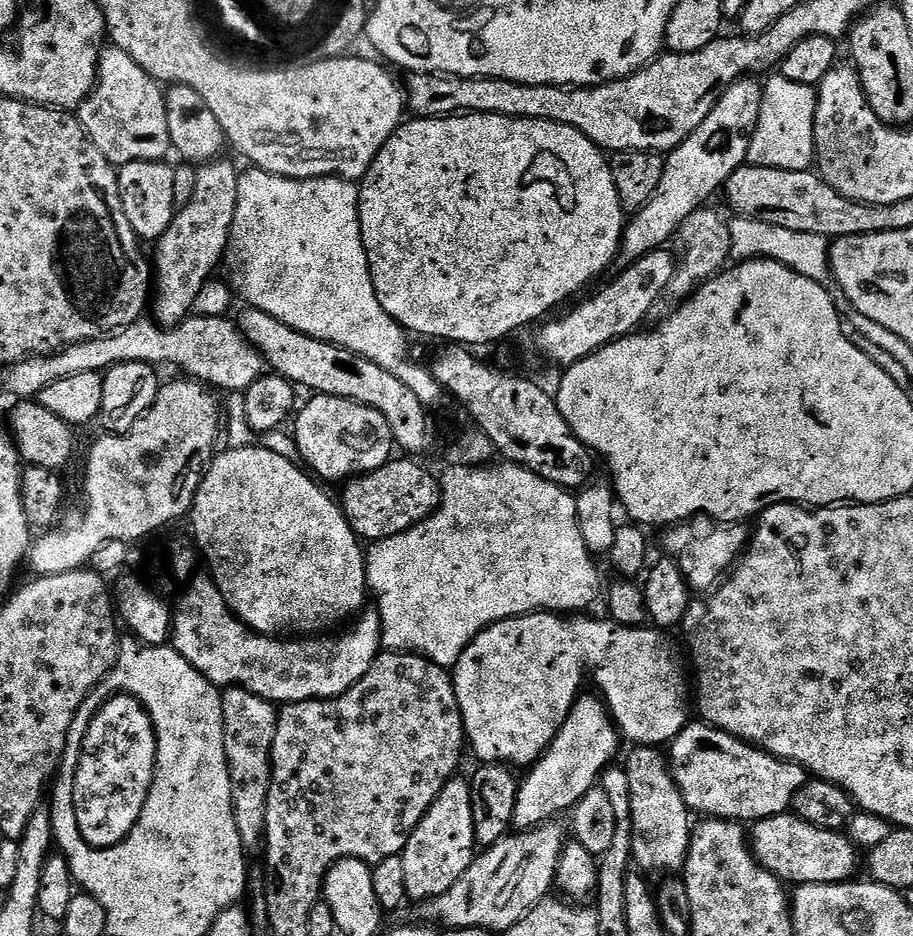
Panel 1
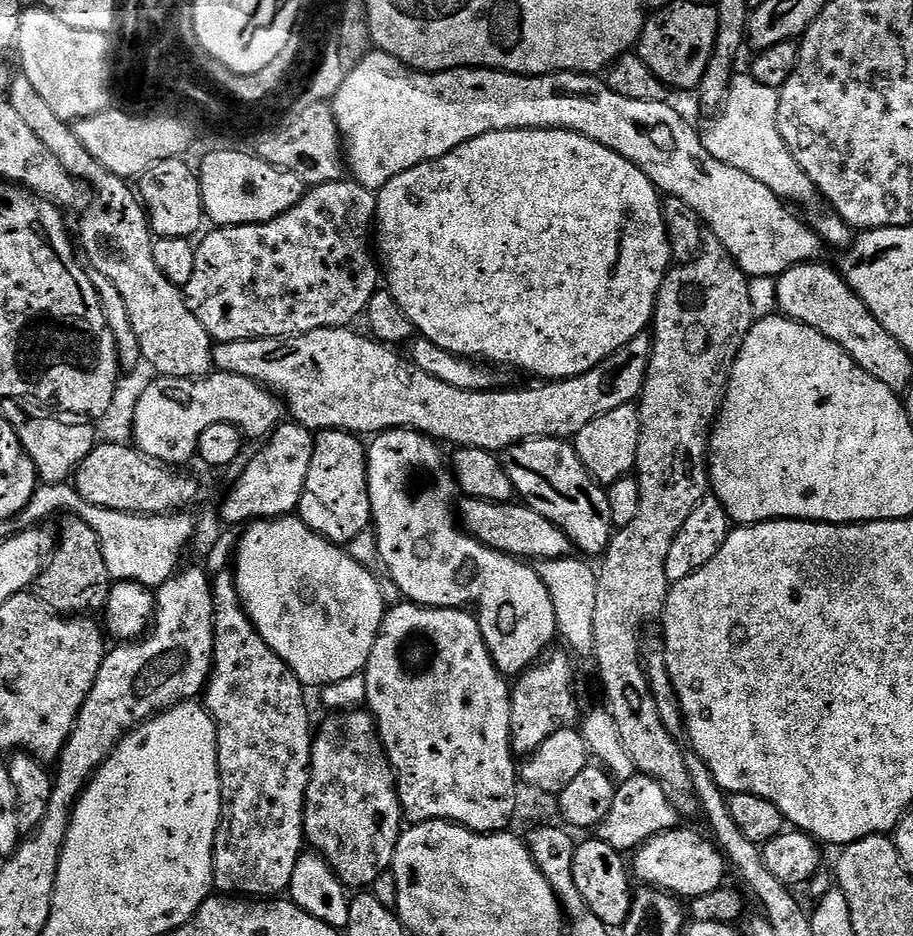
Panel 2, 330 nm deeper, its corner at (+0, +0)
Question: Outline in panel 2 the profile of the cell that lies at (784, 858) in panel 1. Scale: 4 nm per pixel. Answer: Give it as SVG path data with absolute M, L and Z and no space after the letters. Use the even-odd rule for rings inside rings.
M677 826L671 832L660 832L651 836L635 849L636 861L630 868L641 885L670 892L677 898L693 898L716 891L725 883L726 861L723 852L707 835L699 836L685 826Z

